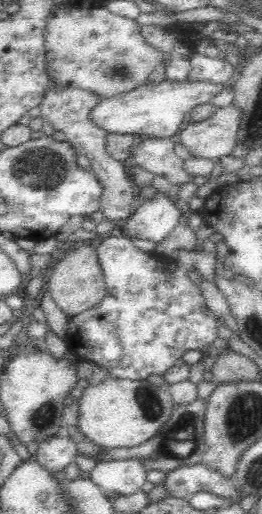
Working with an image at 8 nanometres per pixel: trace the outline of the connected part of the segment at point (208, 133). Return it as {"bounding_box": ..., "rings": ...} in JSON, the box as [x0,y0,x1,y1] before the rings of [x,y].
{"bounding_box":[178,101,243,160],"rings":[[[234,101],[217,107],[203,120],[187,121],[178,140],[194,158],[209,160],[227,157],[239,144],[237,134],[243,120],[243,107]]]}

